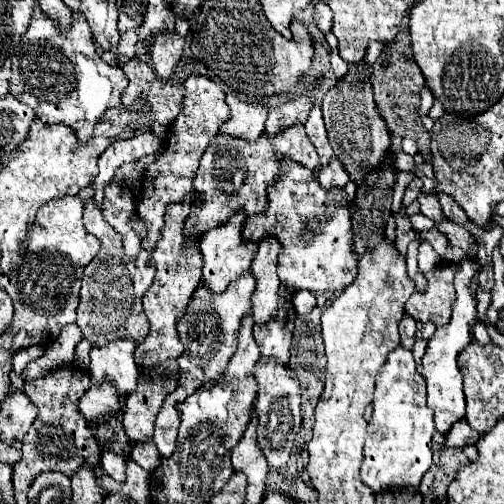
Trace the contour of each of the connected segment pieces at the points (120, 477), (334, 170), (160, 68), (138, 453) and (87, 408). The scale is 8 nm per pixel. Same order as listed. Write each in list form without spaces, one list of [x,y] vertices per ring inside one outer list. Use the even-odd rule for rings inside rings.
[[[102,451],[100,465],[106,475],[110,475],[114,481],[124,483],[126,481],[126,457],[114,453],[114,451]]]
[[[338,157],[330,159],[330,165],[326,169],[322,169],[318,179],[320,179],[320,185],[326,187],[326,189],[330,189],[330,187],[344,187],[350,181],[350,177],[348,177],[342,161],[338,161]]]
[[[176,31],[162,33],[162,35],[154,37],[154,41],[150,41],[150,45],[148,45],[150,57],[152,57],[154,69],[160,77],[166,77],[166,79],[172,77],[174,67],[182,55],[182,47],[184,47],[184,39],[180,35],[176,35]]]
[[[150,439],[146,443],[134,443],[130,449],[130,459],[136,461],[146,471],[154,471],[158,461],[162,459],[162,455],[158,453],[158,447],[154,447],[154,443]]]
[[[92,385],[78,403],[78,411],[86,417],[90,427],[100,425],[106,417],[114,417],[114,413],[120,413],[122,409],[124,399],[118,397],[118,391],[110,385]]]

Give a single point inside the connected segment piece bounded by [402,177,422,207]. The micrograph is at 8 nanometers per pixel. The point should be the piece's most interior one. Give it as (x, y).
(414, 189)

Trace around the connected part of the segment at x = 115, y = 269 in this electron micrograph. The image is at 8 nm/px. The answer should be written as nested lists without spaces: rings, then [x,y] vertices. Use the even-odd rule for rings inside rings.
[[[92,199],[84,203],[84,227],[90,235],[100,239],[100,253],[90,261],[90,265],[84,269],[82,277],[82,289],[80,289],[80,305],[78,305],[78,327],[82,335],[90,343],[102,343],[130,337],[134,341],[144,341],[148,335],[148,319],[142,307],[142,297],[146,289],[150,287],[154,279],[154,261],[152,257],[140,249],[136,257],[126,257],[122,247],[122,237],[110,229],[110,225],[104,223],[102,209],[96,207]]]

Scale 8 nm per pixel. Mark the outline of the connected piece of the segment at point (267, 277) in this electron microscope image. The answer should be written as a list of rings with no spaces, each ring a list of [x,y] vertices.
[[[264,237],[258,245],[258,253],[252,261],[252,273],[256,277],[256,289],[252,295],[252,315],[256,325],[266,325],[278,311],[278,275],[276,275],[276,261],[280,253],[276,237]]]

